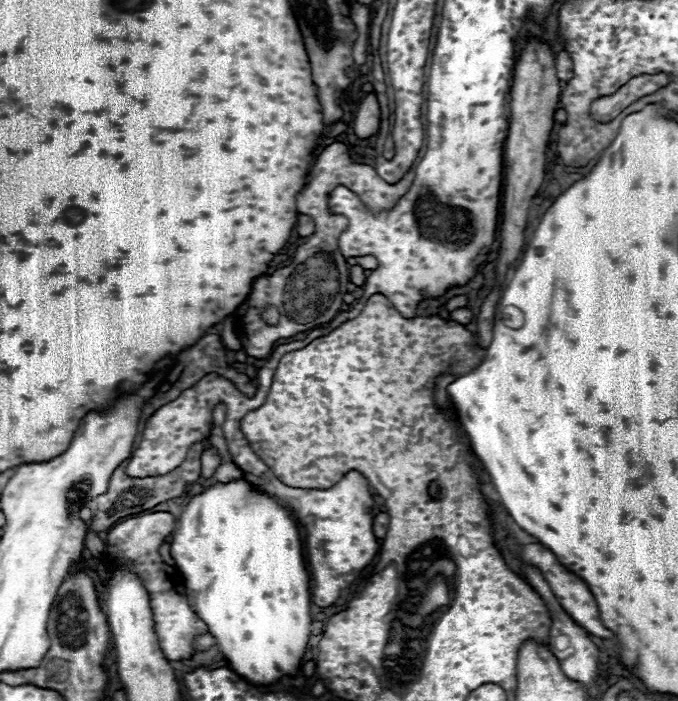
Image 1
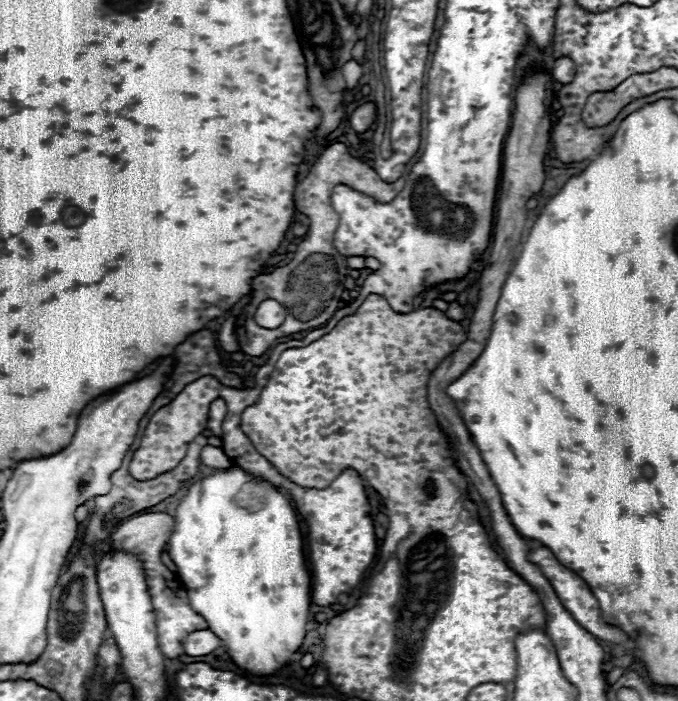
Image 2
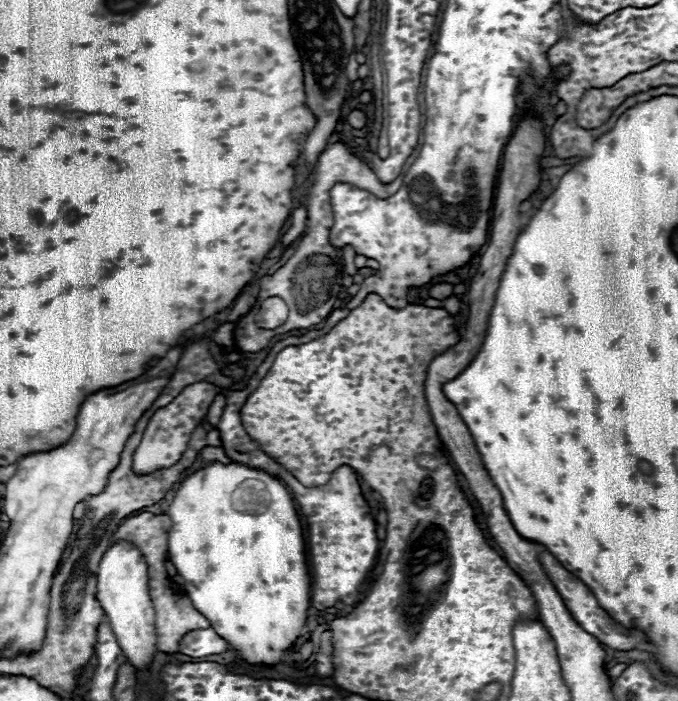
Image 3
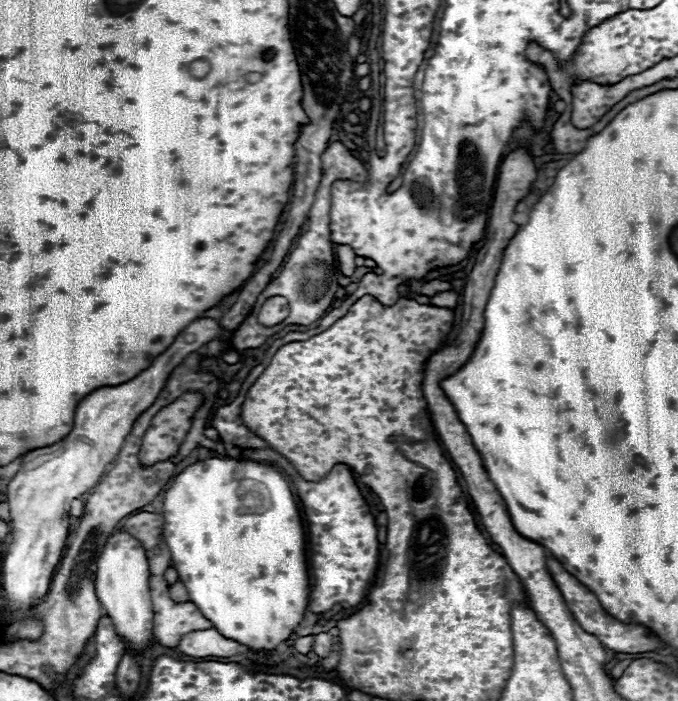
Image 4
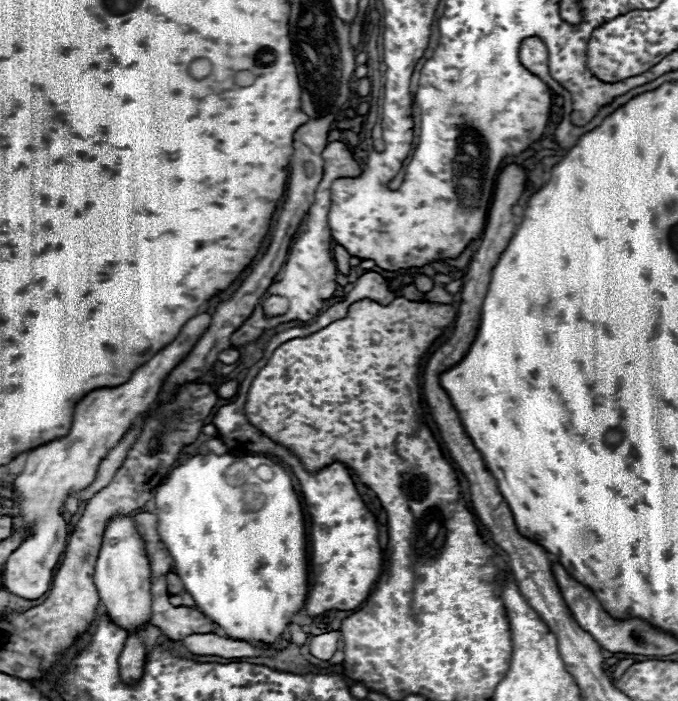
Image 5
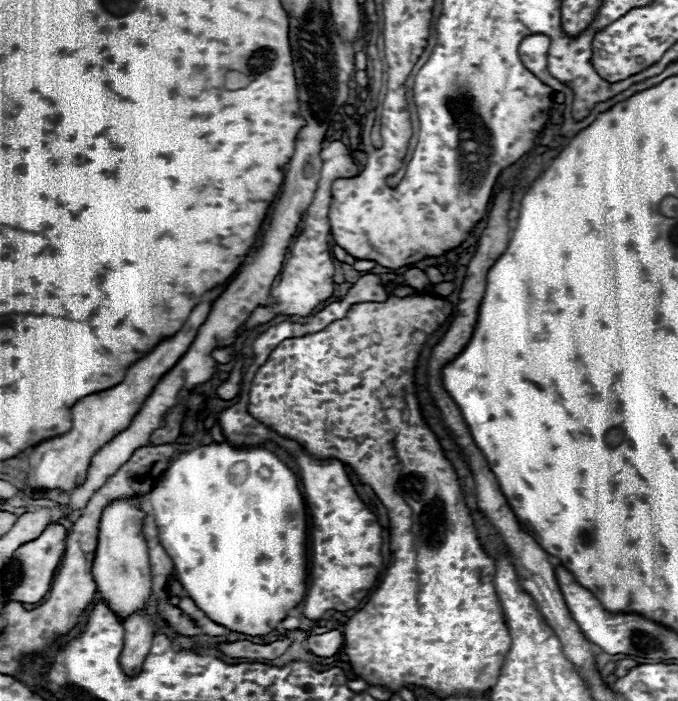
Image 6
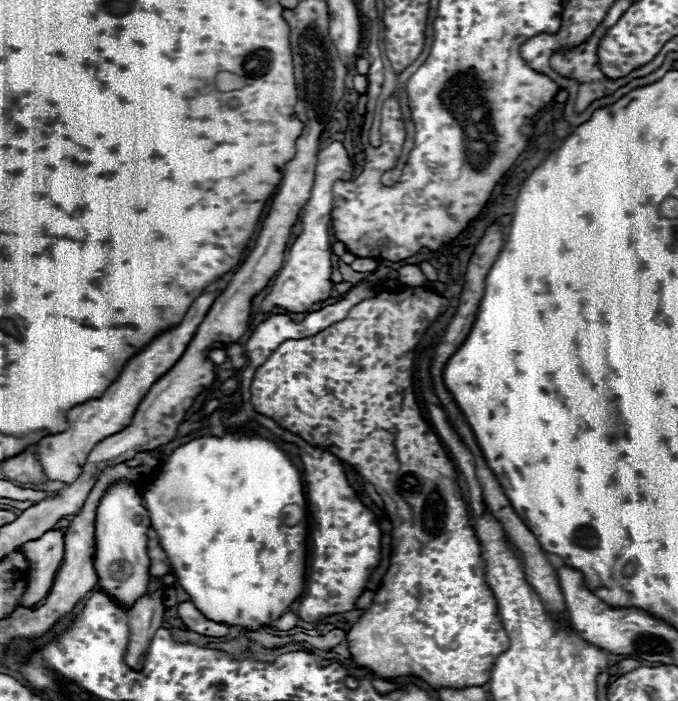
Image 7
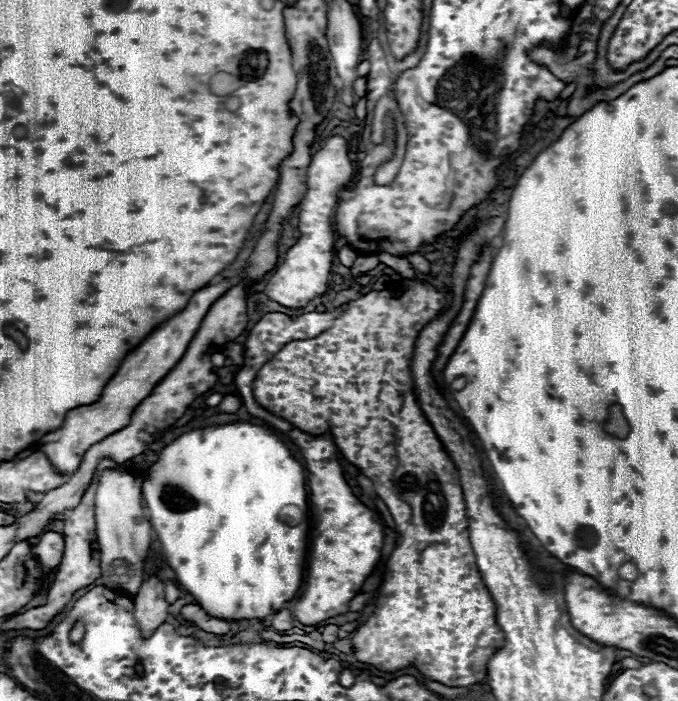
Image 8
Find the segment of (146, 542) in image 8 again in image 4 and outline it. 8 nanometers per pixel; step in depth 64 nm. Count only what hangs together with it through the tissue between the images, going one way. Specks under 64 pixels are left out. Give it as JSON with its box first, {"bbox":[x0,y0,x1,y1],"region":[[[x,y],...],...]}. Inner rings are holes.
{"bbox":[96,528,152,650],"region":[[[118,528],[108,536],[108,542],[98,558],[96,564],[96,596],[106,612],[110,616],[116,632],[124,638],[126,646],[132,646],[136,650],[144,650],[146,644],[152,640],[152,602],[150,602],[150,568],[148,558],[144,554],[144,548],[132,534]]]}

